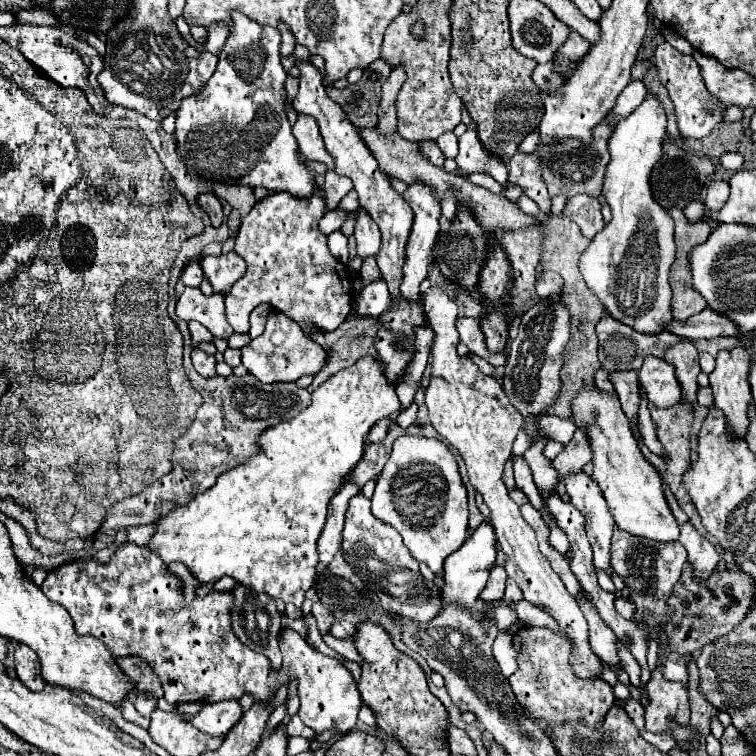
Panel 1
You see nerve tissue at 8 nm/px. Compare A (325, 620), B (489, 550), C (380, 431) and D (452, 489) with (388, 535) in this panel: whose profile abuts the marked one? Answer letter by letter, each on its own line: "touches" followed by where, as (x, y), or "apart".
A: apart
B: touches (441, 593)
C: apart
D: touches (395, 529)

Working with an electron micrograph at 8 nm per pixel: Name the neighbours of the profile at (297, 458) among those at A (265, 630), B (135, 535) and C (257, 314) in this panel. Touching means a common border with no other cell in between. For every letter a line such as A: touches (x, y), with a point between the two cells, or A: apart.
A: touches (257, 591)
B: touches (150, 536)
C: apart

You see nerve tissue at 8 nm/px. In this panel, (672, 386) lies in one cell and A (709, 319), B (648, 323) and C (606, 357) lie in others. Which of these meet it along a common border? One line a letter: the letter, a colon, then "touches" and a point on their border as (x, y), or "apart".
A: apart
B: apart
C: touches (645, 358)

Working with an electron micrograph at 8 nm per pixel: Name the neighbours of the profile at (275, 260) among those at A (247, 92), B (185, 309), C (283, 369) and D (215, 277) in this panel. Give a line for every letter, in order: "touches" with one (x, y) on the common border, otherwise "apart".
A: touches (295, 195)
B: touches (226, 315)
C: touches (292, 319)
D: touches (244, 269)

